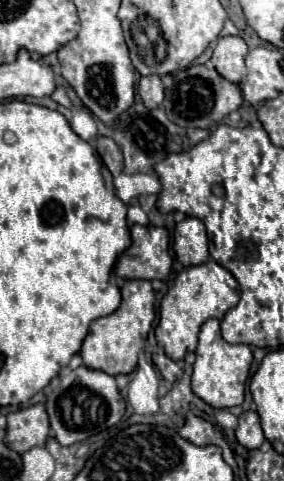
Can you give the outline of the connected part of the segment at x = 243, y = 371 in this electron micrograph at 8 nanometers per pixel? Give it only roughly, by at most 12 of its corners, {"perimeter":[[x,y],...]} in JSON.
{"perimeter":[[199,332],[191,386],[213,408],[239,406],[253,360],[221,338]]}

